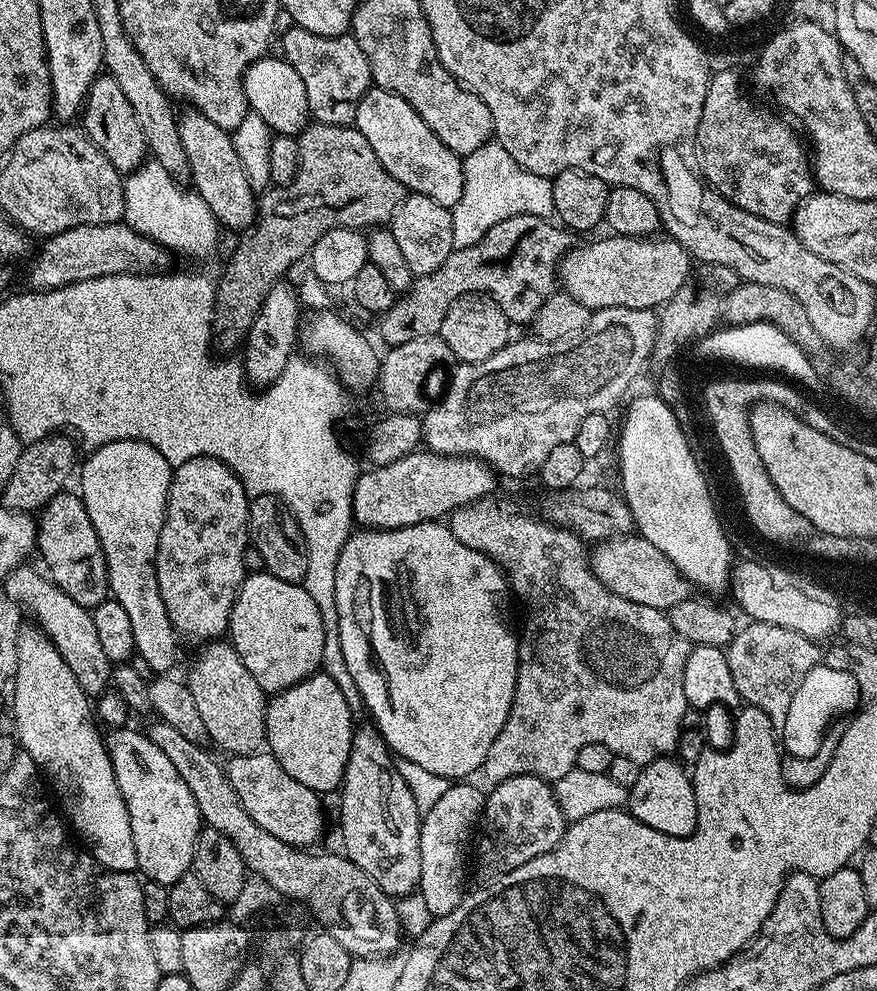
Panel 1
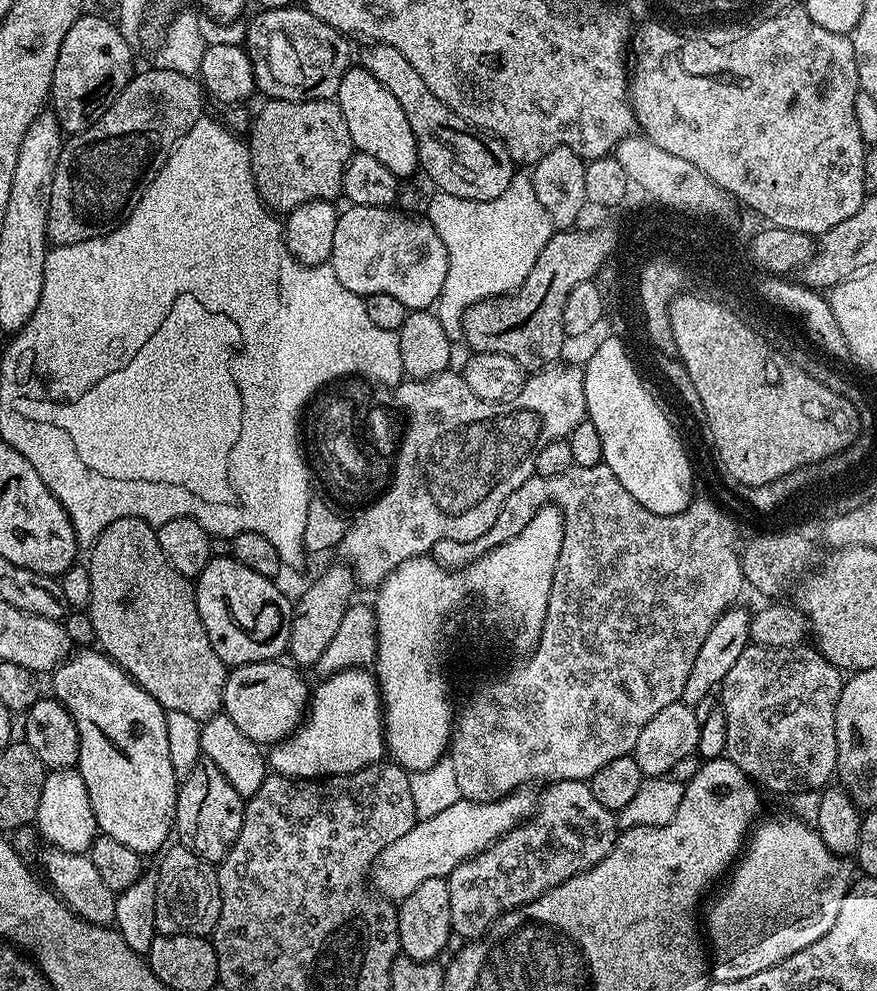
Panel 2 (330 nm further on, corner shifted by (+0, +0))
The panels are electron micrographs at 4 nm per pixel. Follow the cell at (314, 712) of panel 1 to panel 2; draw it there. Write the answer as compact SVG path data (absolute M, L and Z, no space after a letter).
M275 659L250 662L249 664L237 664L229 671L226 678L223 715L228 716L230 722L234 722L234 726L238 726L238 730L242 730L242 734L246 734L246 738L250 738L255 744L261 746L279 744L280 741L292 735L300 727L300 723L304 721L308 711L310 684L307 684L296 673L299 671L291 663L280 663L284 662Z

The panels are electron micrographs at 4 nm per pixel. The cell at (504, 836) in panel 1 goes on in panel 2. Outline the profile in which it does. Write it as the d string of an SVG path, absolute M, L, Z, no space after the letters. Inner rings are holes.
M558 780L549 783L545 788L548 789L545 790L544 796L542 792L542 803L537 807L536 811L532 813L531 819L525 820L521 827L510 830L502 839L495 840L484 852L477 852L476 855L471 856L469 860L462 862L448 875L448 877L446 877L448 885L450 886L450 922L452 923L452 931L457 937L483 937L488 929L492 927L494 921L496 921L498 917L504 915L505 912L512 912L514 909L522 907L523 904L529 904L530 901L534 898L538 898L543 892L549 892L553 884L561 884L570 878L574 878L580 872L586 871L587 868L593 868L595 864L602 862L602 858L606 858L606 854L610 854L610 850L614 846L614 842L618 835L616 816L606 806L602 806L602 802L598 802L598 798L594 798L591 783L582 780ZM528 868L530 871L536 872L536 876L540 880L534 881L533 884L528 884Z

